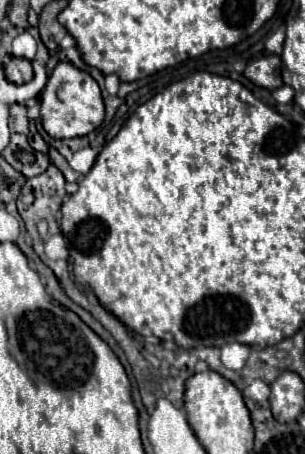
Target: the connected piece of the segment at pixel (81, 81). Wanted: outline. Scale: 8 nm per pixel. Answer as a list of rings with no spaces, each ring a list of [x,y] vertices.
[[[59,62],[41,92],[41,120],[49,136],[53,138],[75,138],[93,132],[105,118],[105,106],[99,84],[89,72],[79,70],[71,62]]]

